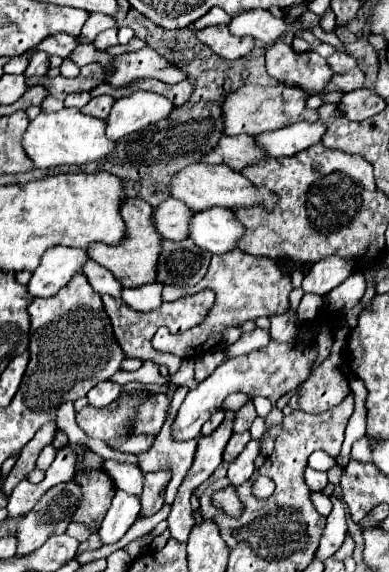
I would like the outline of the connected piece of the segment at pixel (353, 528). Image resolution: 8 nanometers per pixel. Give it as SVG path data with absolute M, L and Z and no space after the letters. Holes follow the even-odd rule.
M347 516L347 526L348 526L348 532L350 533L350 535L354 539L354 542L355 542L356 546L361 548L362 554L363 554L364 539L363 539L362 532L361 532L362 530L360 528L359 524L355 523L351 519L350 516ZM361 544L362 544L362 546L361 546Z

